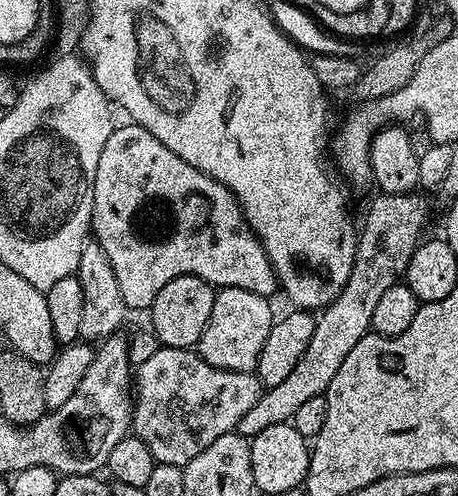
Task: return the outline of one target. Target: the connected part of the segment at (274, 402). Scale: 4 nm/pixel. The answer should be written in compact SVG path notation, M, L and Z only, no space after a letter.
M417 193L376 195L377 199L370 204L365 214L365 227L360 227L353 267L344 288L333 302L316 315L317 323L315 332L311 332L311 342L307 344L303 356L299 356L295 368L291 368L287 380L261 393L259 400L255 400L253 407L243 415L243 420L239 420L236 433L251 440L271 424L289 422L300 405L311 400L311 396L324 394L335 378L339 364L343 364L347 352L359 344L364 334L370 333L371 316L375 313L379 296L383 296L387 288L395 285L403 264L411 260L413 249L422 241L421 229L429 218L429 202Z

